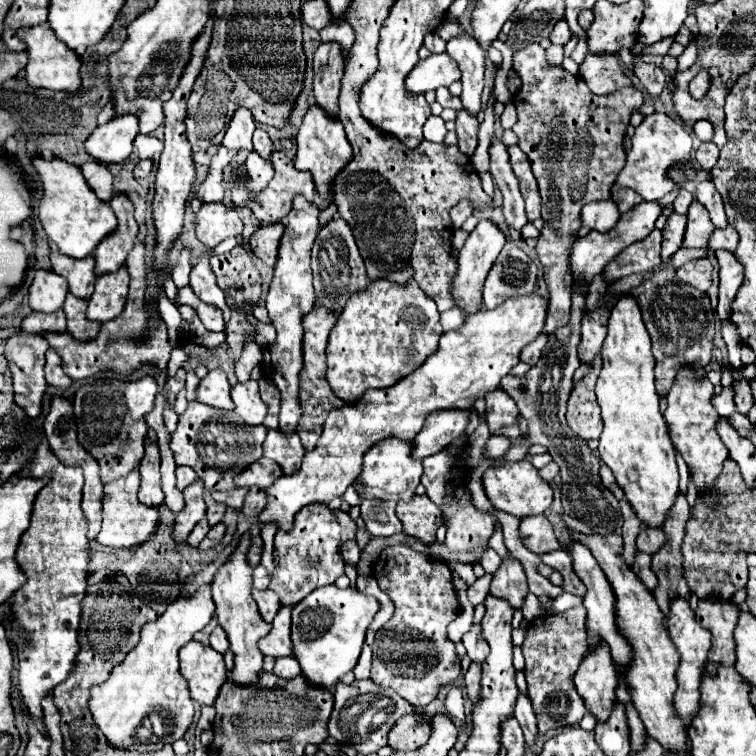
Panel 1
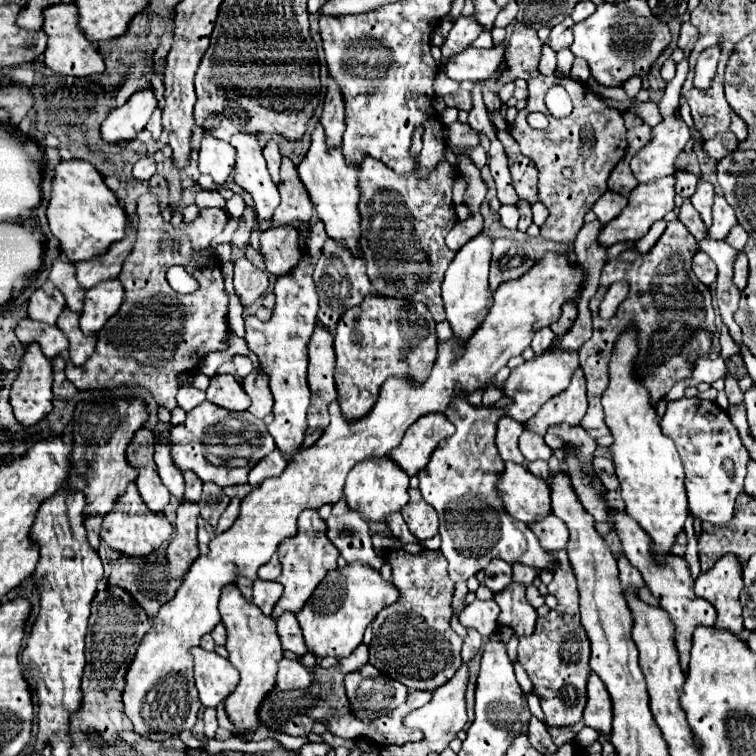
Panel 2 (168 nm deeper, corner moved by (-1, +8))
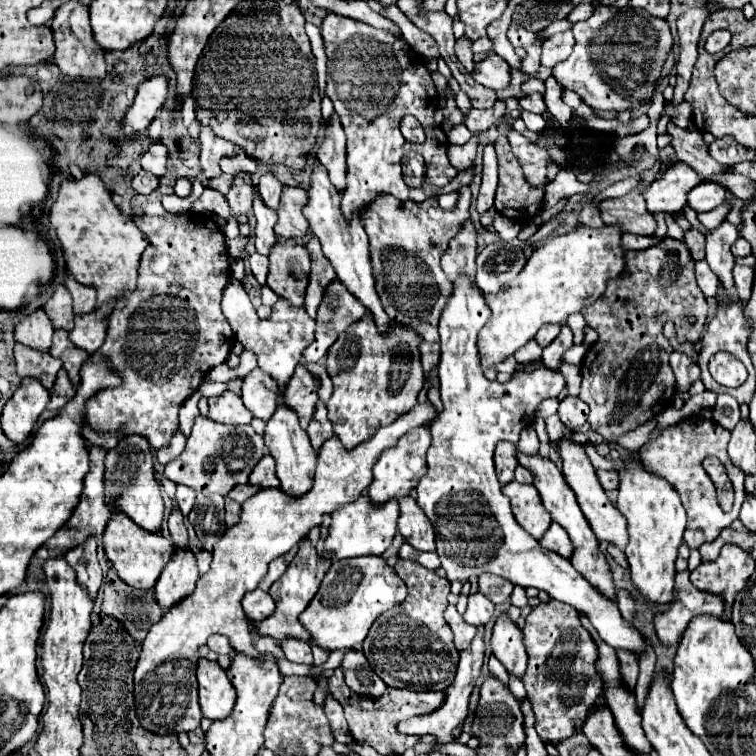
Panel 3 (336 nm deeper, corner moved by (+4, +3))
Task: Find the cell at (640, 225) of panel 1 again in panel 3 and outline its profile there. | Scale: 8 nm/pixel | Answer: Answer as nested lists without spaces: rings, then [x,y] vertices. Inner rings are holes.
[[[678,161],[662,179],[656,179],[646,187],[644,199],[648,211],[652,215],[682,211],[688,191],[700,181],[702,179],[688,165]]]

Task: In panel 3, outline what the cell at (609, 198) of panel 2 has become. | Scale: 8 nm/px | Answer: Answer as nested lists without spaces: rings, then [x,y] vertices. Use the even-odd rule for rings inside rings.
[[[658,169],[642,173],[644,187],[634,189],[624,197],[600,201],[598,209],[600,209],[600,217],[602,217],[604,225],[616,225],[616,227],[620,227],[628,233],[636,233],[636,235],[654,235],[656,219],[648,213],[642,191],[646,189],[646,185],[652,183],[656,171]]]

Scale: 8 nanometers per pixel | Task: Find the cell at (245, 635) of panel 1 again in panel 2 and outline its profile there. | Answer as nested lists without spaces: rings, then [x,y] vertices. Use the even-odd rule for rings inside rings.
[[[229,584],[223,588],[221,600],[219,600],[219,612],[223,618],[223,626],[227,628],[225,648],[229,652],[229,662],[241,674],[241,682],[237,690],[225,700],[225,712],[235,726],[235,736],[245,740],[243,736],[247,730],[253,732],[261,726],[259,708],[263,698],[277,684],[277,664],[283,658],[283,648],[275,630],[275,620],[265,616],[253,602],[247,602],[235,584]]]

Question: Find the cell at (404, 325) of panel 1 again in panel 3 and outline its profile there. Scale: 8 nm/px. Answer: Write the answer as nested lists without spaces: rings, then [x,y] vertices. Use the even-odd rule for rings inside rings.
[[[366,313],[360,321],[348,325],[328,349],[326,369],[334,383],[334,393],[326,407],[334,433],[346,449],[366,441],[376,427],[392,423],[406,413],[406,409],[416,405],[418,393],[424,387],[420,355],[422,341],[424,339],[416,329],[398,323],[392,323],[388,333],[378,333],[372,313]]]

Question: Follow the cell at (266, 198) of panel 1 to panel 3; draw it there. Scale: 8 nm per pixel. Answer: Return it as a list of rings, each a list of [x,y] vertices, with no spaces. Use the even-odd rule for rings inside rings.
[[[284,185],[278,207],[278,223],[274,227],[278,237],[300,239],[308,235],[308,221],[304,221],[304,215],[300,213],[302,203],[304,203],[304,189]]]

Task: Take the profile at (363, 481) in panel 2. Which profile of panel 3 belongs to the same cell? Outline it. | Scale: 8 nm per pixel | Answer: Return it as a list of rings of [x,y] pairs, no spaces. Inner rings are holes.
[[[362,493],[356,501],[342,505],[330,515],[332,525],[326,537],[326,551],[334,551],[336,559],[360,557],[360,555],[382,555],[390,547],[392,537],[396,535],[398,513],[400,513],[398,499],[390,499],[382,505],[374,505],[372,499],[366,493]]]

